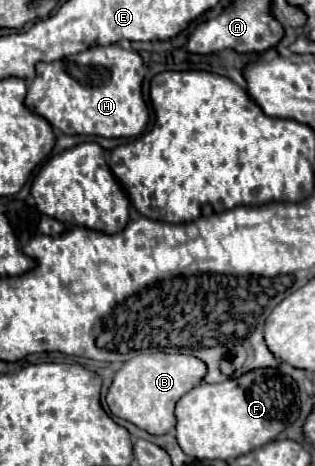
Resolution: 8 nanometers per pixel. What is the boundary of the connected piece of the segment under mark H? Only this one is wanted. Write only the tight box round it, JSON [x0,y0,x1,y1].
[25,44,149,138]

